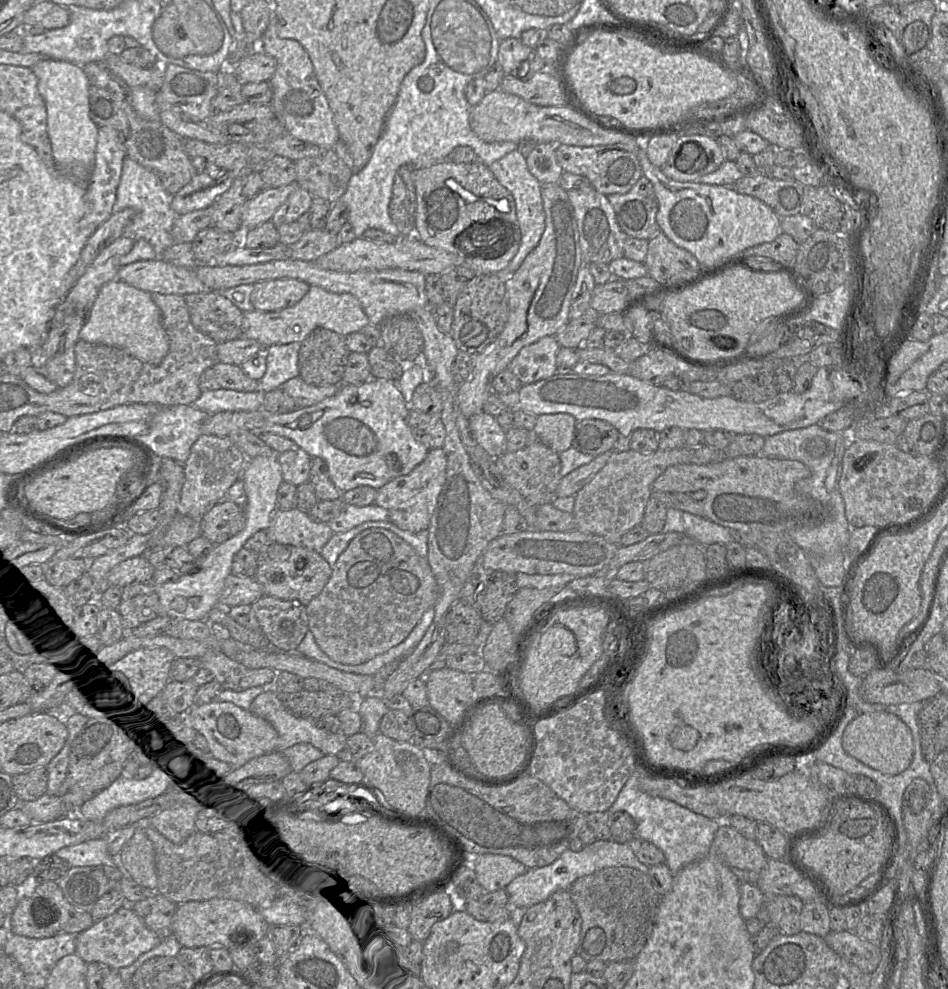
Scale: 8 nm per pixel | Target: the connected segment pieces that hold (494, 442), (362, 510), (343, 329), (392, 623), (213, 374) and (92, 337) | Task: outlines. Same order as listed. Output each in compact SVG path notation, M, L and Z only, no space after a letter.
M480 412L468 421L476 443L490 456L498 458L507 452L506 431L500 427L496 417Z
M344 503L340 513L327 524L334 533L343 533L368 521L389 521L389 513L374 503L367 506Z
M310 286L307 294L293 306L264 312L251 310L244 312L245 338L259 342L263 347L276 344L301 343L314 329L325 328L346 337L353 332L359 332L369 324L360 302L351 294L335 294L318 286Z
M370 528L355 536L339 555L329 581L306 606L309 631L319 648L332 660L347 665L362 664L400 644L424 612L433 607L438 586L427 558L419 556L402 538L382 528Z
M219 362L201 374L199 388L201 392L218 389L254 392L258 390L258 382L248 377L239 365Z
M114 279L104 284L93 303L88 321L79 332L79 340L119 348L149 364L159 364L169 351L169 340L161 311L151 293Z

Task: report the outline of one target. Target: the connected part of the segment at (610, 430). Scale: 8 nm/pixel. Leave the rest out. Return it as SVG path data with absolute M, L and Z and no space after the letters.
M599 419L576 420L572 447L594 457L613 451L620 433L611 424Z

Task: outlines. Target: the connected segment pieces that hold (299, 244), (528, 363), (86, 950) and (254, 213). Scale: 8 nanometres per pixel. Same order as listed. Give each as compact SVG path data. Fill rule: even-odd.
M307 229L296 243L288 246L288 259L314 262L338 245L336 234L329 233L325 229Z
M545 336L523 347L508 365L522 383L531 384L557 373L556 356L560 345L555 336Z
M125 905L77 934L75 953L86 963L97 962L105 968L119 970L131 965L141 954L157 946L160 941L161 938L145 925L131 905Z
M296 183L288 184L277 188L267 188L255 197L247 199L243 206L241 215L241 227L242 231L238 236L245 230L253 229L264 222L269 222L272 219L275 211L287 200L289 195L297 188Z

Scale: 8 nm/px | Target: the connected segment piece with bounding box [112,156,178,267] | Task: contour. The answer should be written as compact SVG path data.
M129 157L123 160L121 177L116 190L112 214L126 208L134 210L132 221L125 227L122 237L134 241L132 249L120 258L120 267L137 261L154 260L174 244L171 230L178 214L171 208L173 195L168 193L153 171L141 166Z

